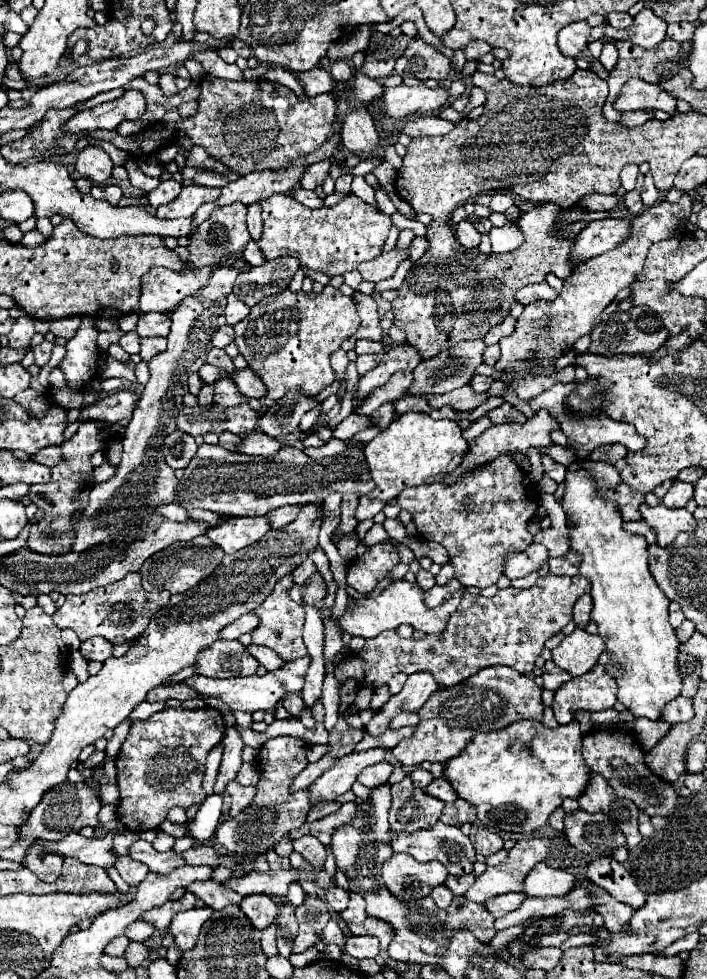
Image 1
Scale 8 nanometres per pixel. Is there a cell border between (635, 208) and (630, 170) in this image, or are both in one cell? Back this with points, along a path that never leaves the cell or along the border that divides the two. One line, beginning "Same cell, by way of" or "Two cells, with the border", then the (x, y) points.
Two cells, with the border (626, 192), (632, 191), (636, 187), (636, 180), (638, 179), (638, 176), (640, 174)

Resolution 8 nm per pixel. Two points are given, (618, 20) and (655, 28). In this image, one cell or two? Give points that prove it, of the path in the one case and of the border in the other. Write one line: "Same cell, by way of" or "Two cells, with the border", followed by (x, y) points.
Two cells, with the border (609, 25), (611, 25), (611, 27), (615, 29), (628, 29), (629, 27), (631, 27), (631, 25), (633, 25), (634, 17)

